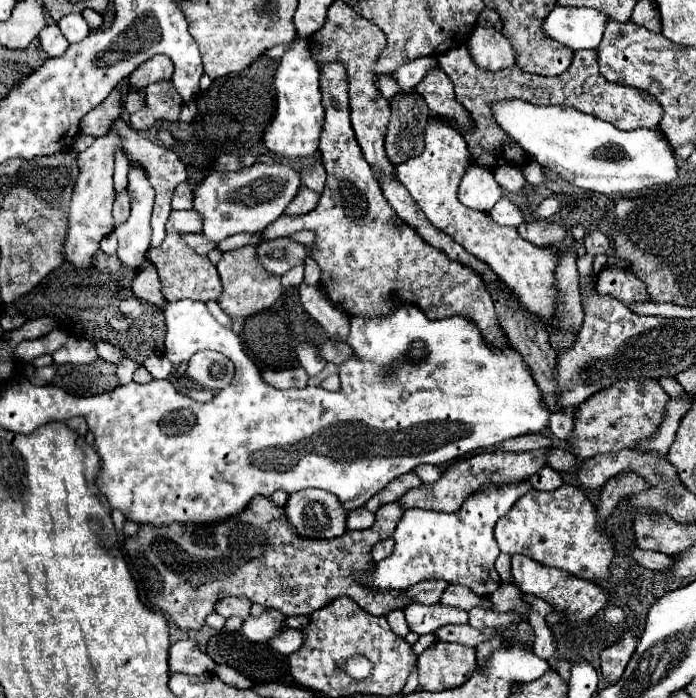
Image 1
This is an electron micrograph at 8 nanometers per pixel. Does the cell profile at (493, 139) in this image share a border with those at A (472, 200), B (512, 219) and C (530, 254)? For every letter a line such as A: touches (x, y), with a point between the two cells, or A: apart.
A: touches (481, 166)
B: apart
C: touches (458, 133)

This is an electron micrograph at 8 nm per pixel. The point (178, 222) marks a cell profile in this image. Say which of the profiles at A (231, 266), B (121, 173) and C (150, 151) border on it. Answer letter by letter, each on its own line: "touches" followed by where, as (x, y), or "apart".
A: apart
B: apart
C: touches (166, 222)

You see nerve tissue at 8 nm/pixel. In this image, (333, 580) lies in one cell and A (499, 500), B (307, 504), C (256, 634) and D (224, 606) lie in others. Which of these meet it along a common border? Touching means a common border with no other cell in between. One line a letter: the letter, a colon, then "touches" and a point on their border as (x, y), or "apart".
A: touches (370, 587)
B: touches (307, 536)
C: touches (277, 610)
D: touches (230, 596)

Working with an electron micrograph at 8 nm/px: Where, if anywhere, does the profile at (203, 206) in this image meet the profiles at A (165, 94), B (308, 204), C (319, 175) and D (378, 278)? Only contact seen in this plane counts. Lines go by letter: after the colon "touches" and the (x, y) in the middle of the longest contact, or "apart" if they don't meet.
A: apart
B: touches (293, 198)
C: touches (299, 176)
D: touches (273, 220)

